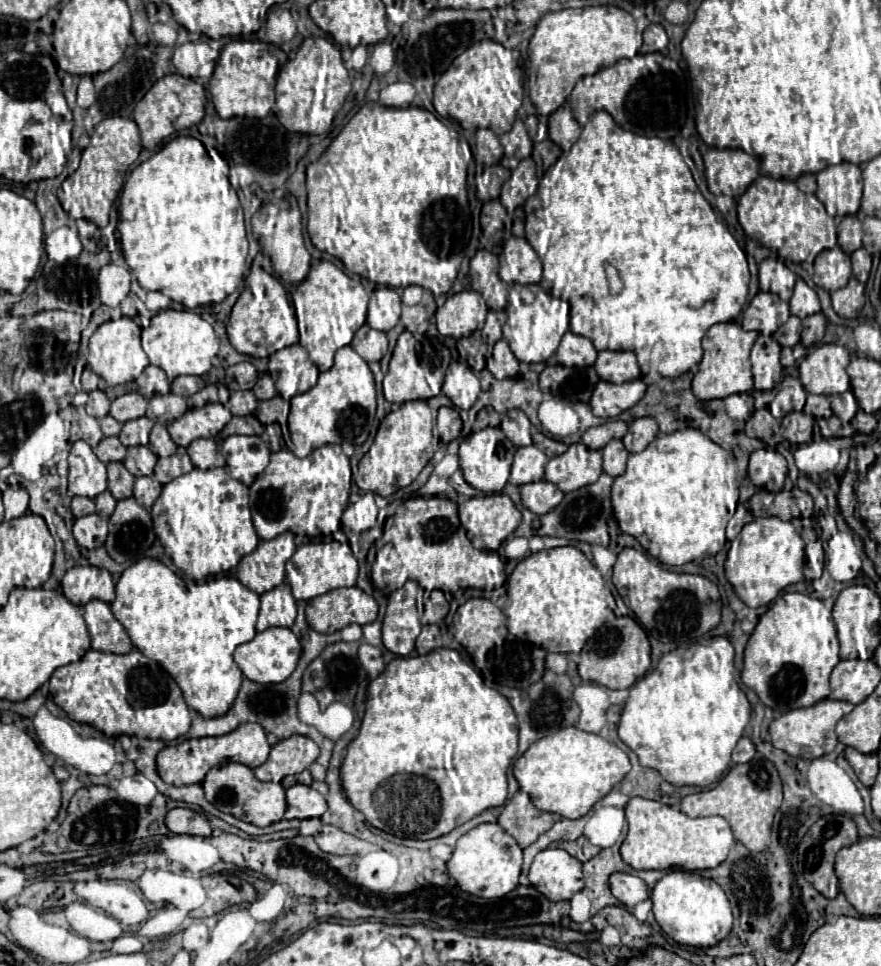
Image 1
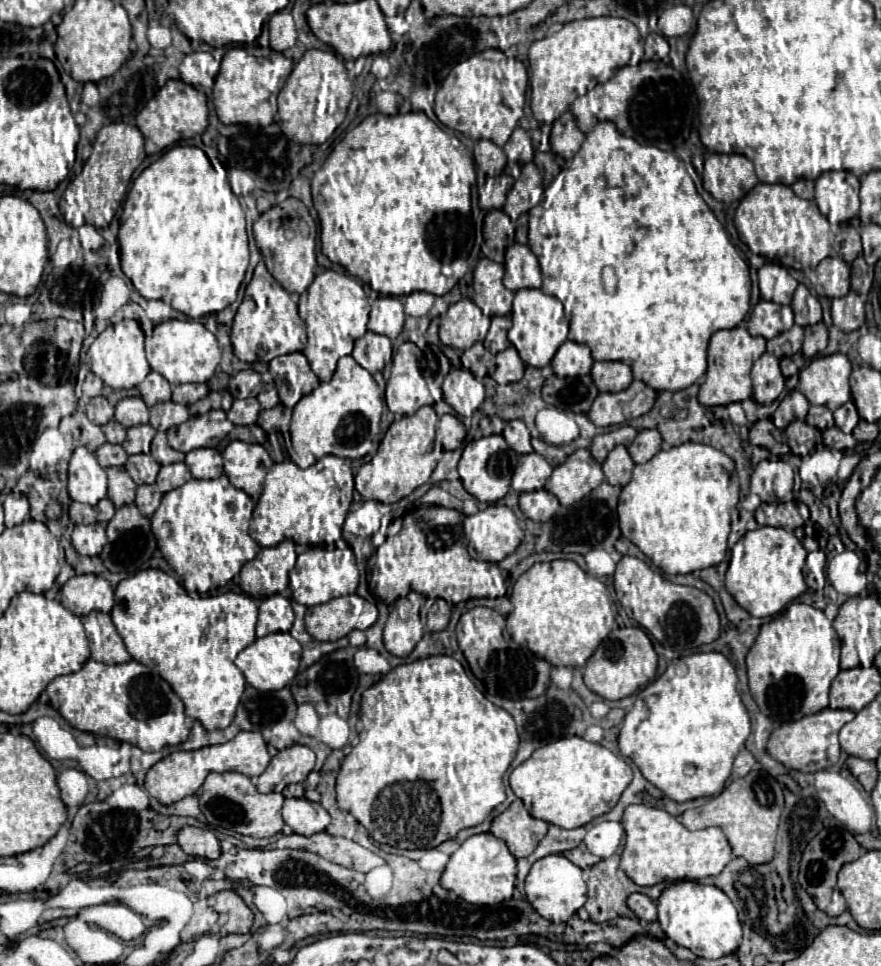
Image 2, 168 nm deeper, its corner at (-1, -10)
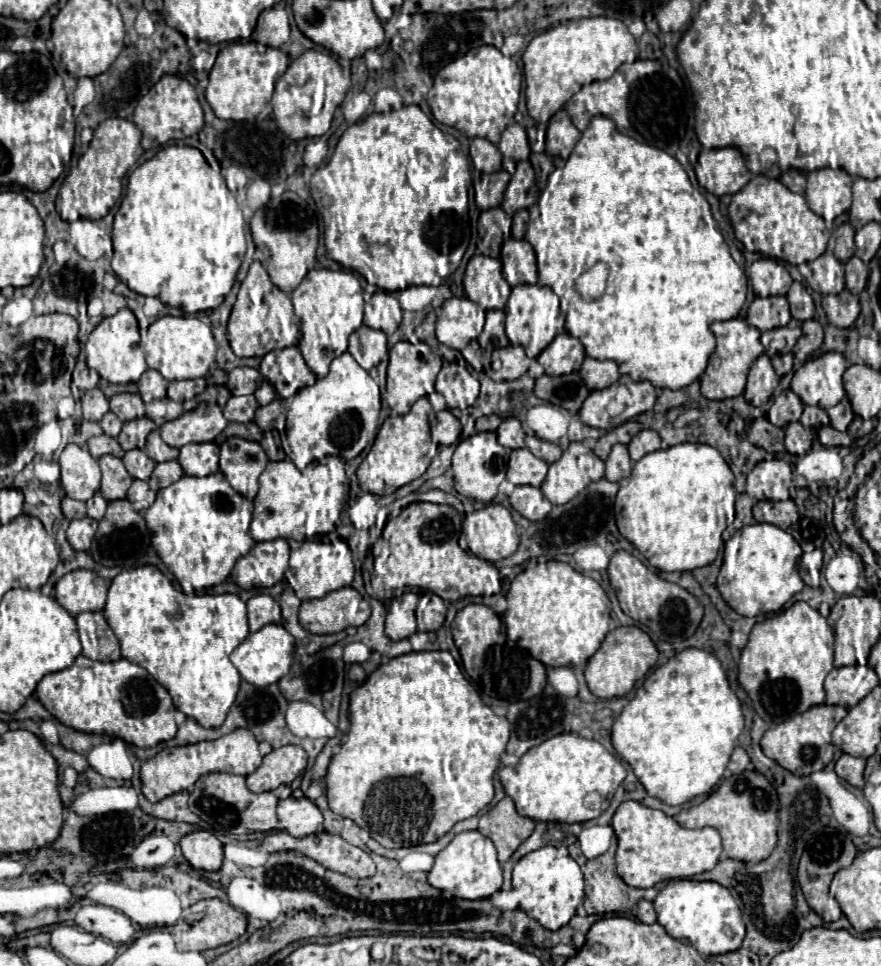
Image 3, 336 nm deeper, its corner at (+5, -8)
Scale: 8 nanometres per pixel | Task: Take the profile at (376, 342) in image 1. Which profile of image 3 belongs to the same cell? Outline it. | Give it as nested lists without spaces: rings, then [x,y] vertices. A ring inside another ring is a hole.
[[[362,325],[360,329],[356,329],[356,333],[352,333],[348,353],[356,359],[356,363],[362,369],[370,371],[388,355],[386,335],[382,331]]]

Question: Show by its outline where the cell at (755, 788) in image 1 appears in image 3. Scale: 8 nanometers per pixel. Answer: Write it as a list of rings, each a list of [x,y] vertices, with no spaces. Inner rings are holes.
[[[744,771],[724,779],[714,793],[708,795],[700,805],[682,809],[674,817],[686,829],[700,829],[704,825],[714,827],[724,845],[724,853],[730,859],[760,863],[776,847],[776,829],[778,829],[778,795],[772,783],[758,771]]]

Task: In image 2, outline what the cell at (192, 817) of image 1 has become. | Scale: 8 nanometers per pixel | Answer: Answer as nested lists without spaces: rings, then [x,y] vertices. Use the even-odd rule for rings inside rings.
[[[184,827],[178,831],[178,845],[190,857],[216,859],[220,857],[220,843],[210,829],[204,827]]]

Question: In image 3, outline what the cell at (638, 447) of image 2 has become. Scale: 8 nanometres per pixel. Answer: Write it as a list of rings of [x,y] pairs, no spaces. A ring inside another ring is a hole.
[[[642,429],[628,445],[632,461],[638,461],[644,455],[648,455],[652,451],[658,451],[658,449],[660,449],[660,435],[652,429]]]

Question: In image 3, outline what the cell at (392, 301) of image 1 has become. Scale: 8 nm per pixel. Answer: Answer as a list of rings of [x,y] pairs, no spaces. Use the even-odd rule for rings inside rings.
[[[376,291],[364,307],[364,325],[392,335],[402,321],[402,307],[396,297],[384,291]]]

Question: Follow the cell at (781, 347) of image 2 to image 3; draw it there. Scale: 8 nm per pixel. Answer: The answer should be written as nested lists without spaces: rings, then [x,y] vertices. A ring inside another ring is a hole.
[[[792,319],[788,325],[780,329],[762,333],[762,345],[766,349],[766,355],[772,357],[776,353],[790,353],[800,335],[802,335],[802,323],[796,319]]]

